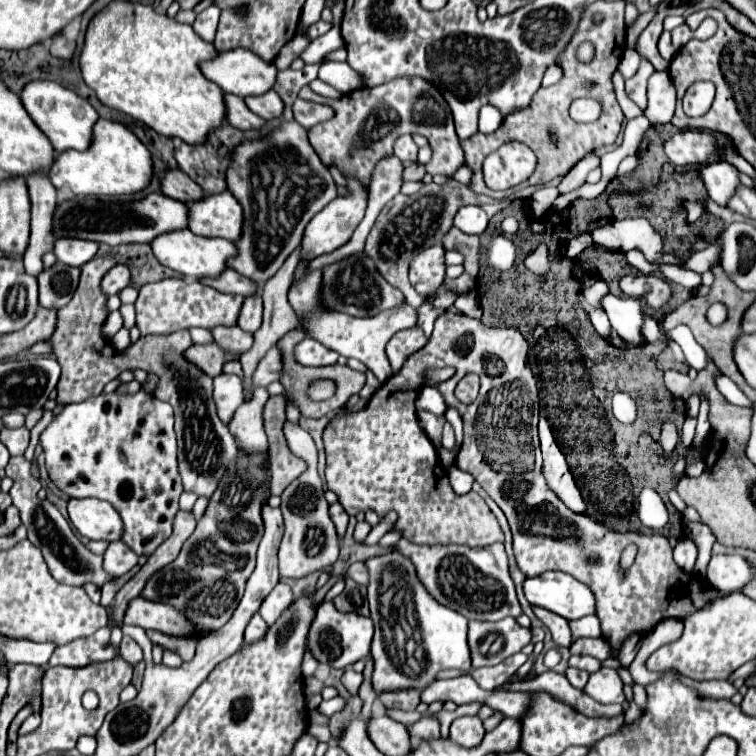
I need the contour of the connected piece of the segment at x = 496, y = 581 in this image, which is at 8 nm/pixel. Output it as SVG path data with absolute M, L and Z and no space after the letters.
M403 538L397 542L395 550L401 550L401 554L411 558L417 568L417 576L439 604L463 614L465 618L493 622L505 616L521 616L521 606L515 594L515 584L509 576L503 544L493 544L487 548L469 548L457 544L421 546Z

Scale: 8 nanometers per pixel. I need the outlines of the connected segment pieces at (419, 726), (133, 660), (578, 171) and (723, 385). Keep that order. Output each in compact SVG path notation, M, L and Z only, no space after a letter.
M425 712L411 728L409 728L409 734L415 738L415 740L429 740L429 738L440 737L440 723L437 718L433 718L431 712Z
M123 636L123 642L121 642L121 658L125 662L129 662L131 666L137 666L143 660L143 652L141 652L139 644L133 638L129 638L129 636Z
M594 152L587 154L567 173L558 185L560 194L571 192L582 186L588 173L599 165L600 159Z
M717 376L715 378L715 384L717 384L717 390L731 402L731 404L737 404L737 406L753 406L753 402L735 386L735 382L727 376Z

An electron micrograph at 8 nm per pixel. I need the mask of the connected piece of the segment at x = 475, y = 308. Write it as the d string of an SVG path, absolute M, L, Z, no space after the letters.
M467 292L467 294L459 296L453 306L455 306L461 314L467 314L467 316L471 318L481 318L483 313L479 304L479 298L477 298L477 294L473 294L473 292Z

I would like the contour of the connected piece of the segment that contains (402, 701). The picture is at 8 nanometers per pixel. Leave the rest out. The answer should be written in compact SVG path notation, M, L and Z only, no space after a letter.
M405 688L405 690L389 690L381 692L379 700L383 702L385 708L399 708L399 710L415 710L419 700L421 690L417 688Z

